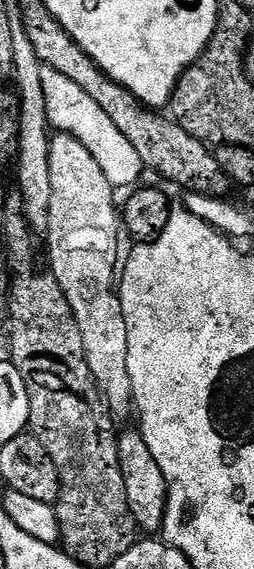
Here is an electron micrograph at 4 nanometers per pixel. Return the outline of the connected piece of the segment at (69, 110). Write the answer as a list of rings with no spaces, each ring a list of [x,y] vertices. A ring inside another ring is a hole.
[[[44,66],[41,68],[41,88],[45,90],[45,108],[47,109],[48,123],[56,131],[73,136],[89,150],[89,156],[97,160],[101,166],[101,172],[105,172],[105,180],[109,180],[116,188],[131,188],[143,174],[141,180],[143,186],[159,186],[161,179],[157,172],[145,169],[141,156],[133,149],[133,144],[125,140],[125,135],[109,120],[109,115],[93,101],[93,99],[80,88],[73,84],[69,76],[61,76],[53,68]]]

